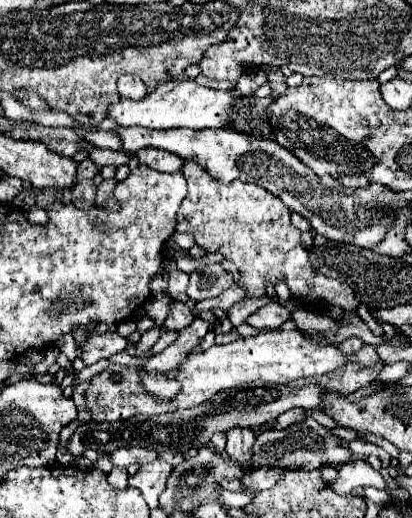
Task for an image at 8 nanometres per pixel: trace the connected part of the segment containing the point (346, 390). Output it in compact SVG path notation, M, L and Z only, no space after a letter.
M349 364L329 376L323 376L319 380L307 378L307 380L295 380L291 384L267 384L267 382L253 382L247 386L239 386L239 388L231 388L231 390L223 390L219 394L215 394L211 400L203 402L197 408L191 410L177 410L177 412L167 412L167 414L159 414L159 416L145 416L139 414L135 418L129 420L121 420L121 422L103 422L103 424L81 424L75 434L69 438L69 442L65 444L65 450L69 454L73 454L75 458L83 456L85 450L95 448L97 452L111 452L123 446L141 446L141 448L149 448L155 452L165 452L165 450L173 450L173 452L183 452L189 448L201 448L209 442L209 438L215 432L225 432L229 428L235 426L247 426L247 428L257 428L263 426L267 422L273 422L279 414L291 410L291 408L317 408L319 404L319 394L323 390L337 390L341 394L351 394L359 388L365 388L369 384L375 382L377 374L379 374L379 366L375 368L361 368L355 364Z

